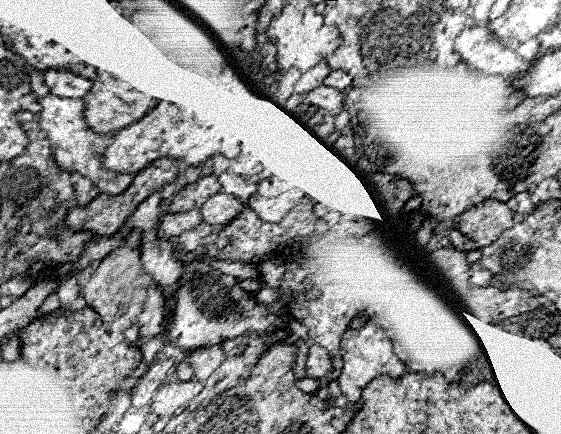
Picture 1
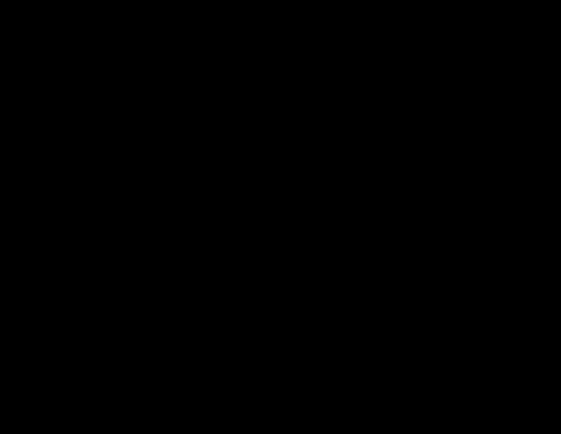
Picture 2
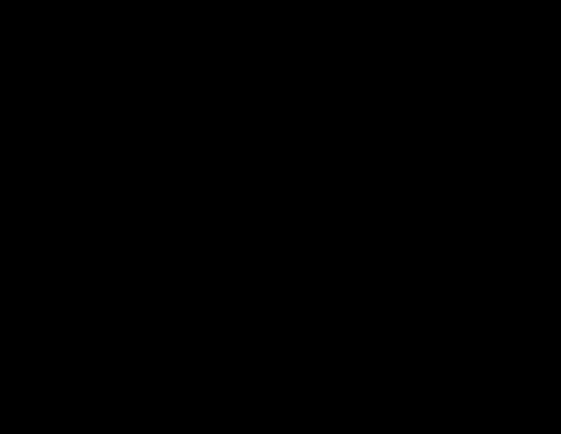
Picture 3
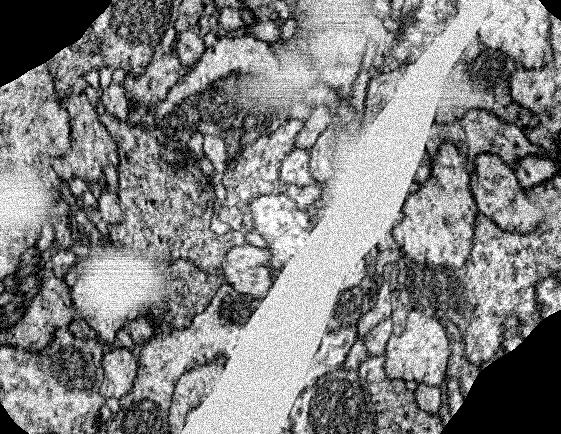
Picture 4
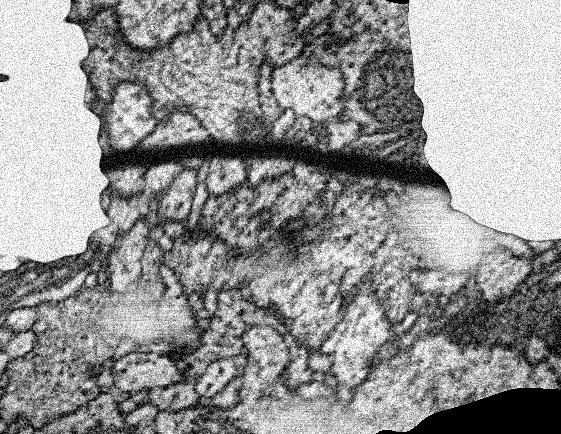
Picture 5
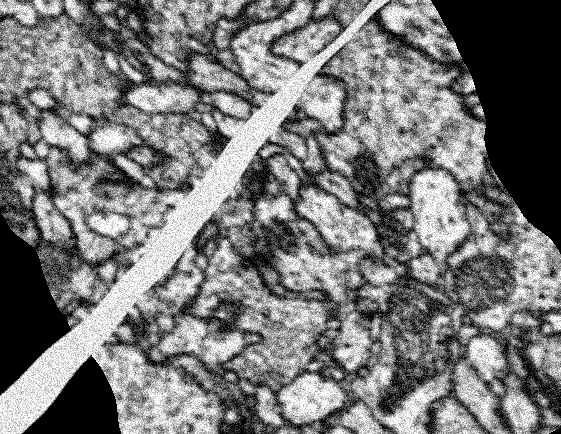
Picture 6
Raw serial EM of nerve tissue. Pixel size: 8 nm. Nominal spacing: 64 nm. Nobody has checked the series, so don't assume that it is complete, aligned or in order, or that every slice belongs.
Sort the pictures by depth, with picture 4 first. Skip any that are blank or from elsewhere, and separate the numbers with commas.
4, 1, 5, 6

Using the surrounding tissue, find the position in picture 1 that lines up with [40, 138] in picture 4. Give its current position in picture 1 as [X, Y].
[393, 403]

